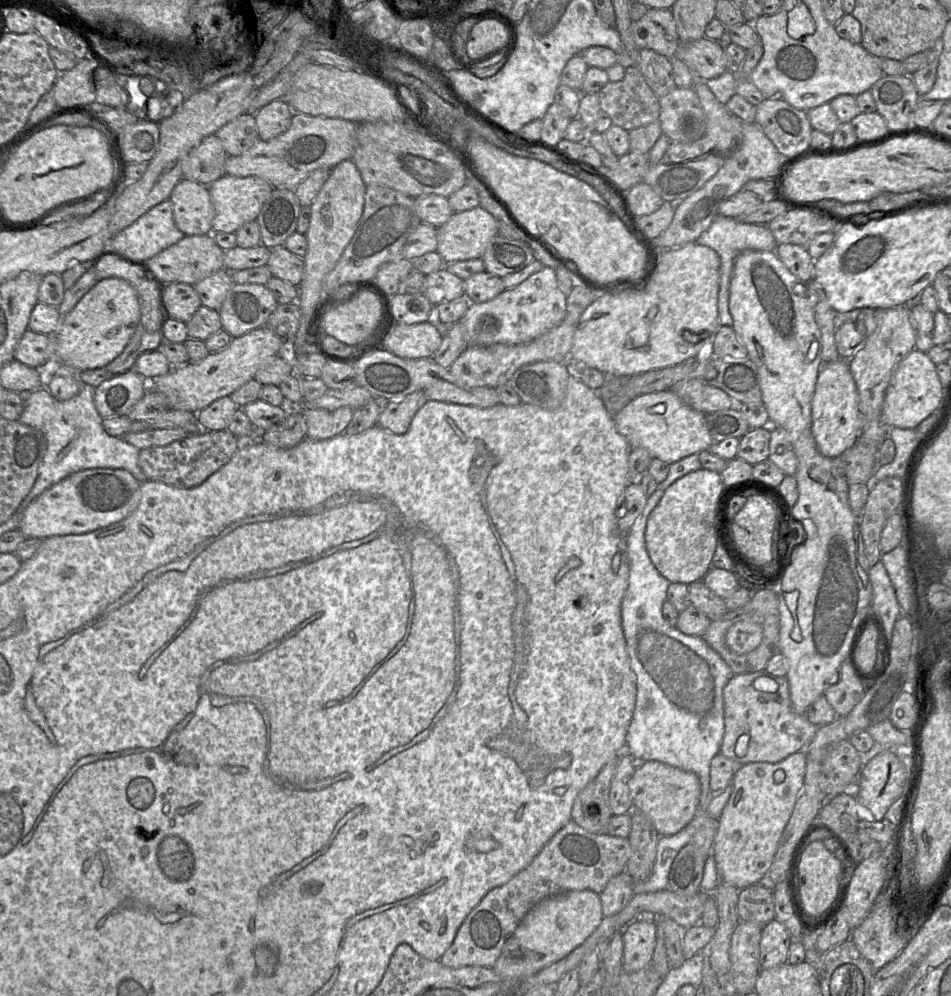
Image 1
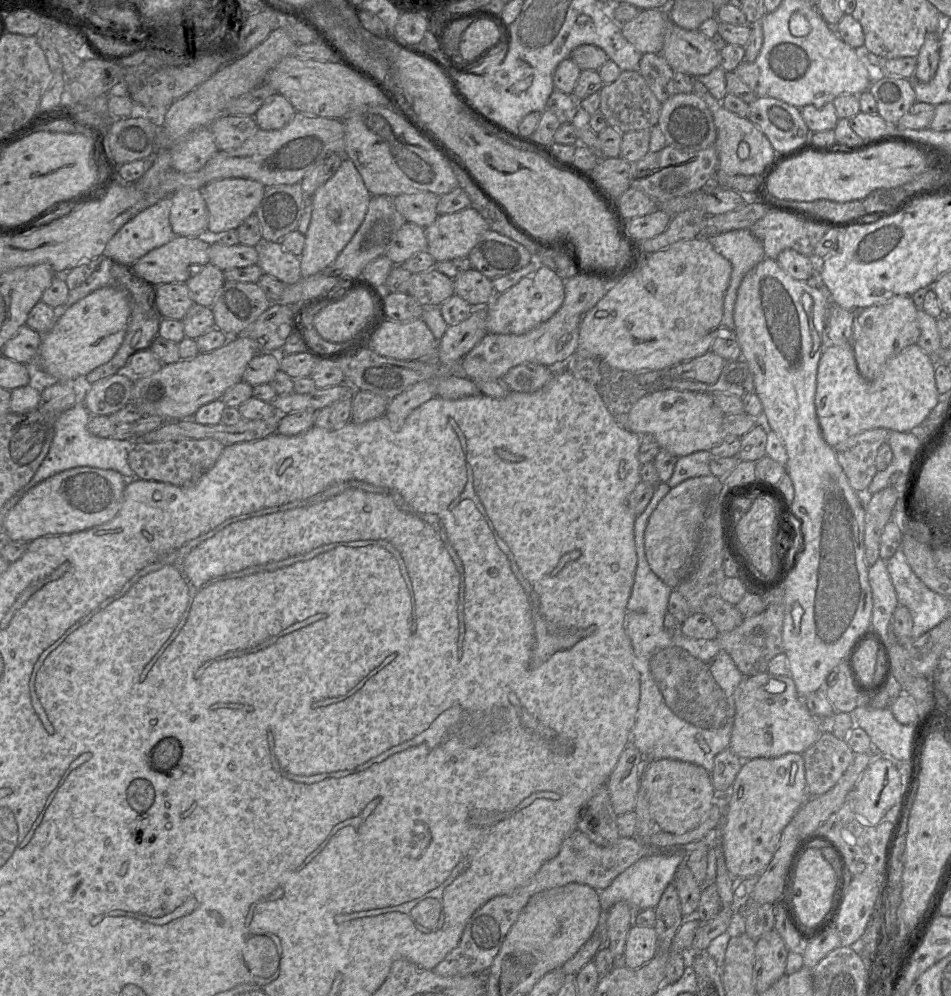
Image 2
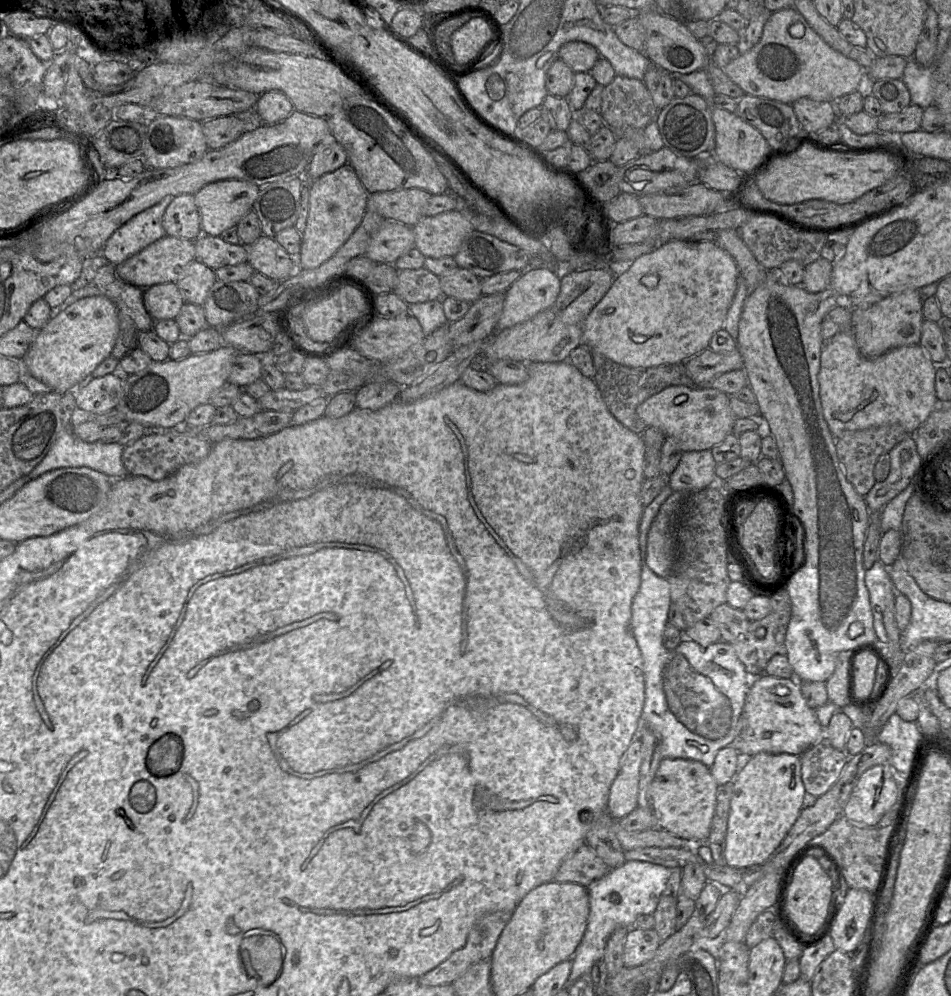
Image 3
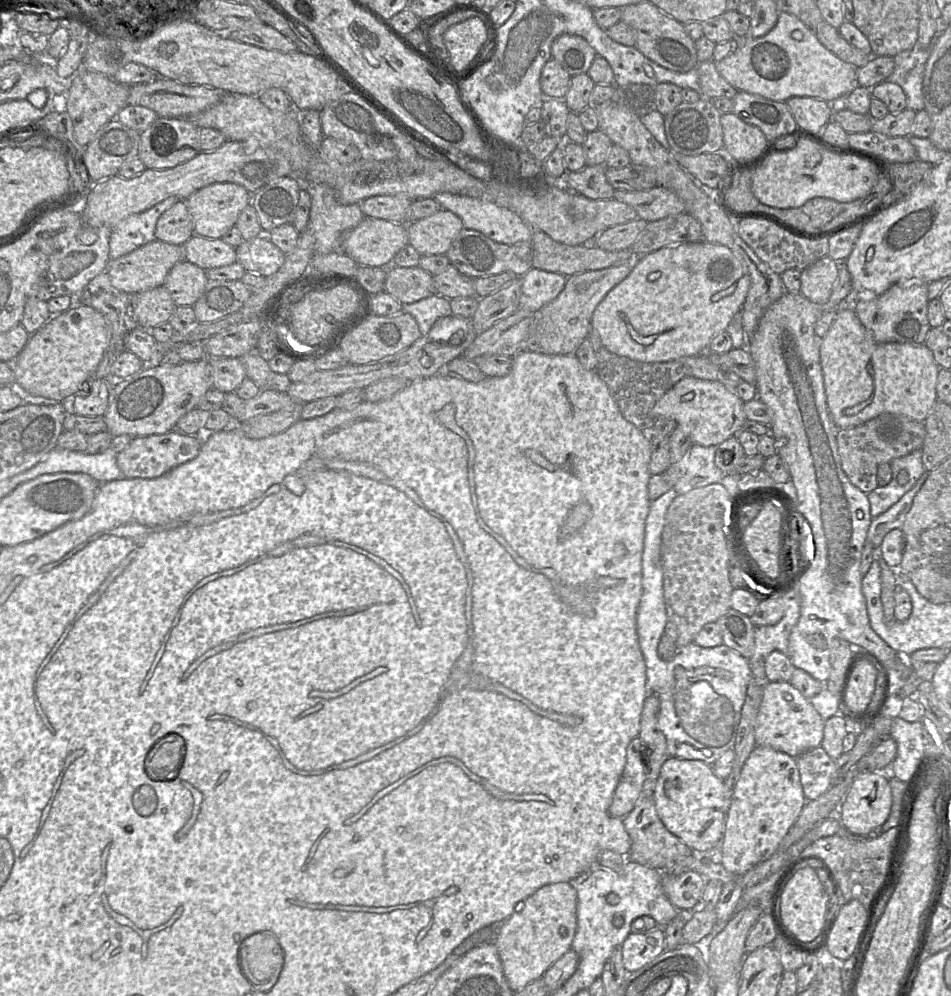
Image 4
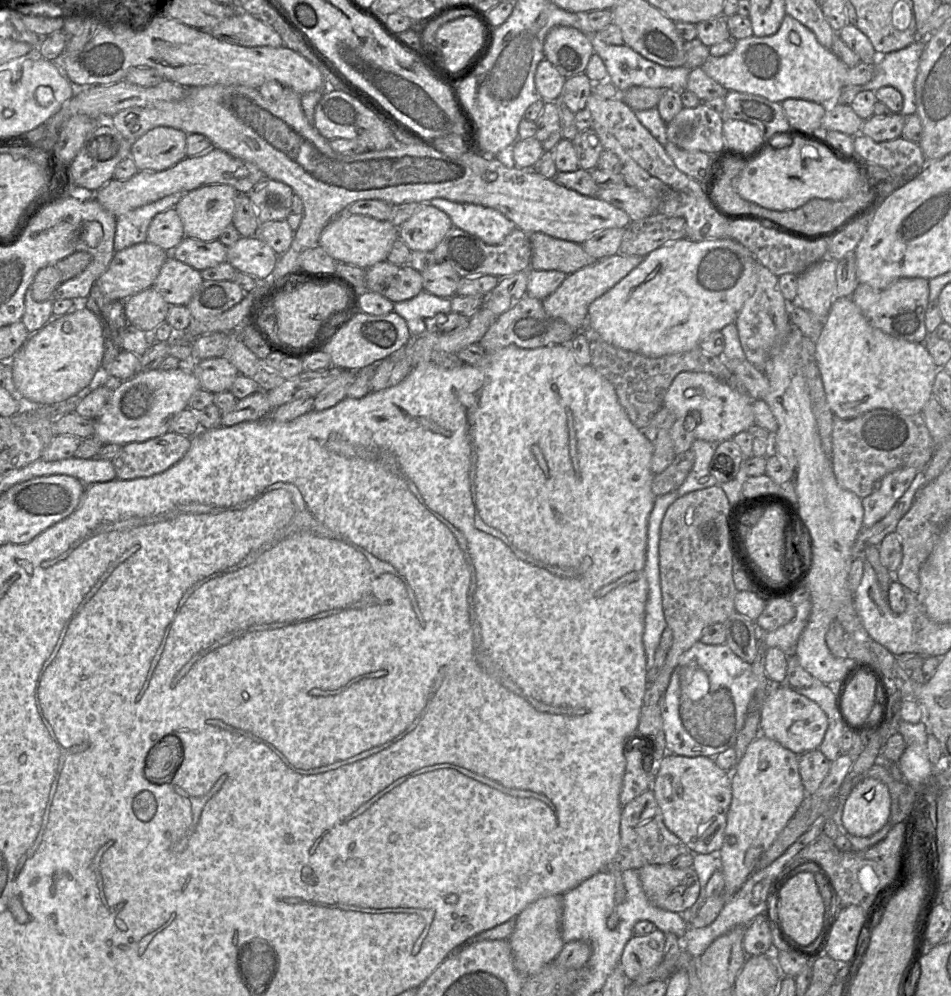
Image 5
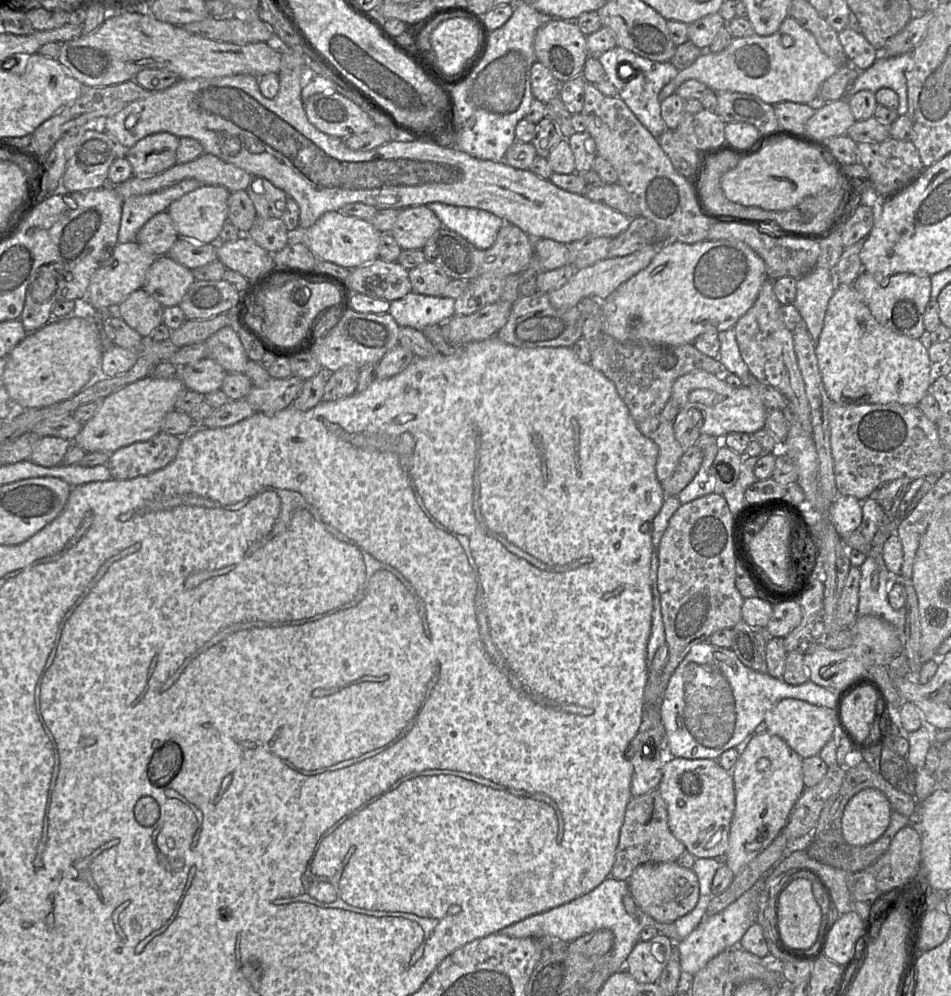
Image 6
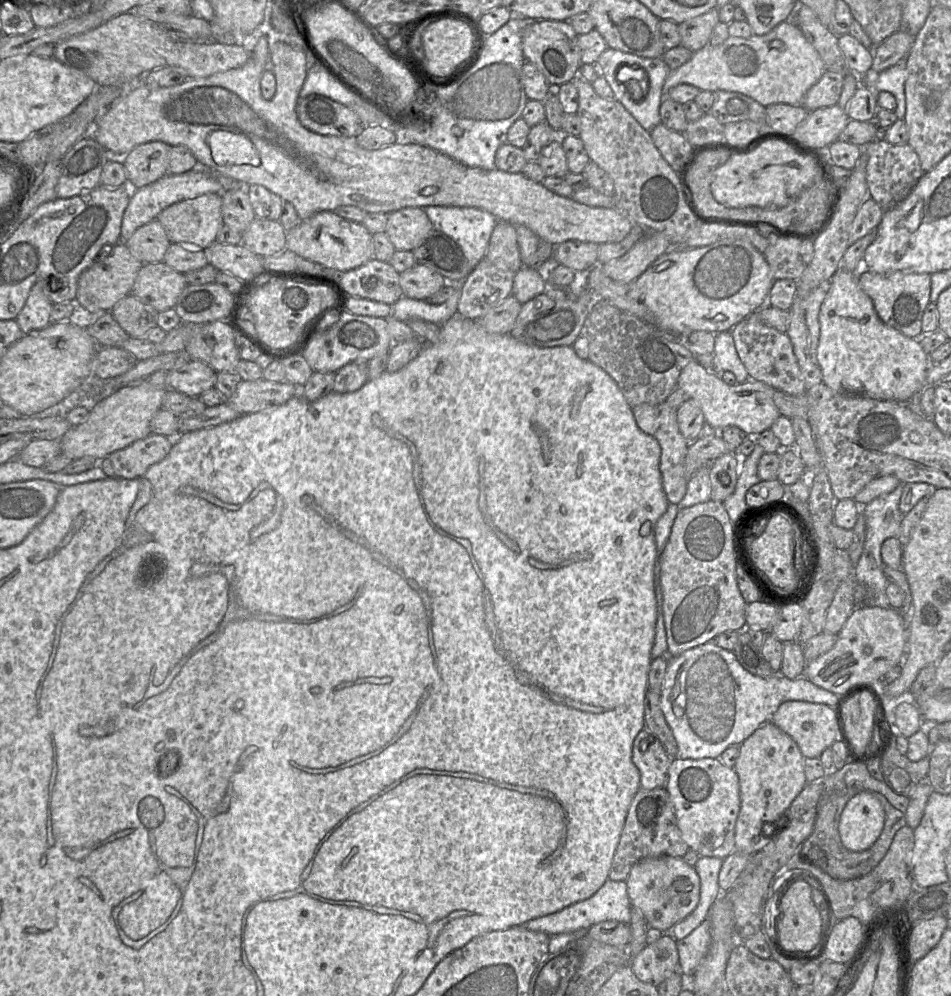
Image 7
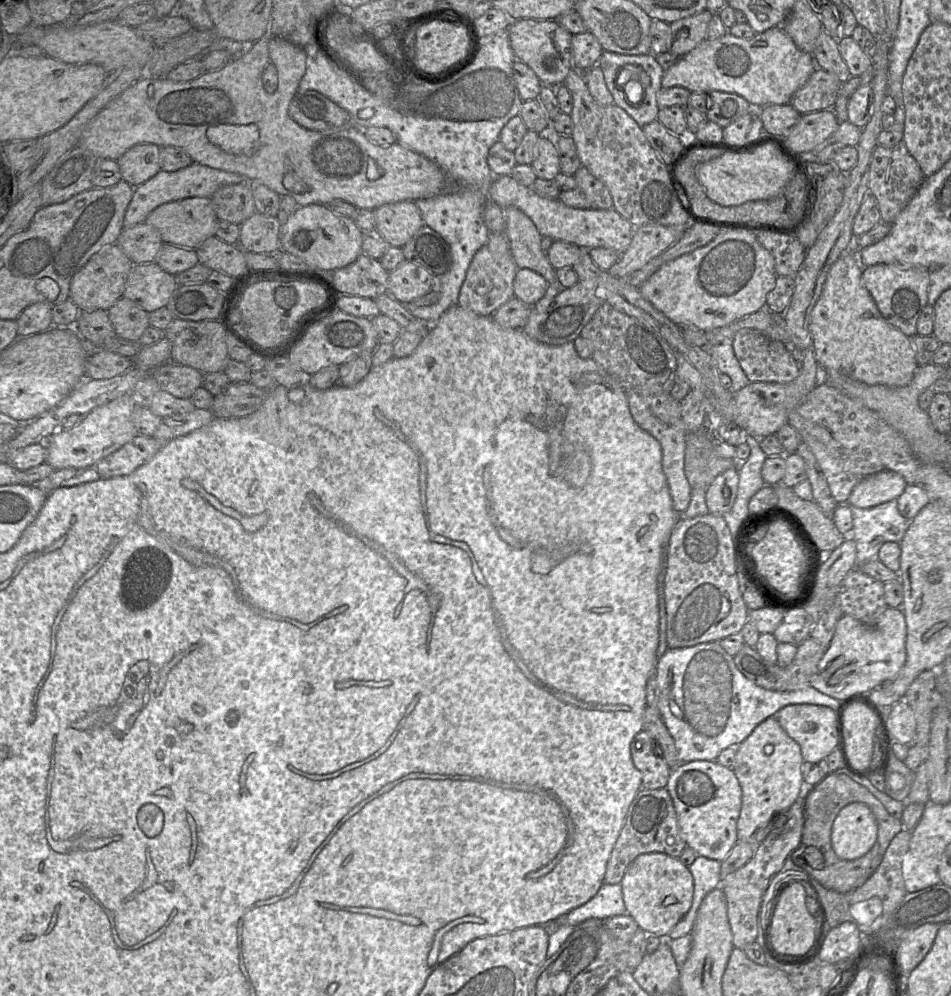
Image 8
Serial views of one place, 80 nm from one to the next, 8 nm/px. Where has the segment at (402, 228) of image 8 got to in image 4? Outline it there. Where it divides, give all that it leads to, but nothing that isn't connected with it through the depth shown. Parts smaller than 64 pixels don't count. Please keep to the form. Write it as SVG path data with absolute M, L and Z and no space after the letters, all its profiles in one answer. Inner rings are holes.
M441 209L428 217L407 224L408 244L421 256L444 255L463 228L460 217Z

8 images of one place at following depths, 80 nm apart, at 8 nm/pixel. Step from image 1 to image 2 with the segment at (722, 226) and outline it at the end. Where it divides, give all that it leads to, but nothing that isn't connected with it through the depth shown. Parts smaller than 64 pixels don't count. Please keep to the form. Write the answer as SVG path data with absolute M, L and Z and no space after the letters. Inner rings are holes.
M749 229L733 230L707 239L732 266L729 287L724 296L721 325L734 331L738 289L747 273L766 259L764 247Z

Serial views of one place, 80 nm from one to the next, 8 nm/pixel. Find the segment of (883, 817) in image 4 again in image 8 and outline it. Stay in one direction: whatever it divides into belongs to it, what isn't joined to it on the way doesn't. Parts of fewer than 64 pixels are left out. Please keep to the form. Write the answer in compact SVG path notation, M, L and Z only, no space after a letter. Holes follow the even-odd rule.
M852 802L843 807L834 820L831 843L836 855L844 860L864 856L876 843L878 825L871 809Z

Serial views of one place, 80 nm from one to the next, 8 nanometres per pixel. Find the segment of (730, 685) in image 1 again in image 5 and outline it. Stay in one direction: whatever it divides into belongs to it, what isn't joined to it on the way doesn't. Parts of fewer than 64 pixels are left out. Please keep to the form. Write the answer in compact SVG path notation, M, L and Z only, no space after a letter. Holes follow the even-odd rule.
M787 684L773 686L760 709L760 733L775 740L797 755L818 749L822 743L830 718L818 704Z

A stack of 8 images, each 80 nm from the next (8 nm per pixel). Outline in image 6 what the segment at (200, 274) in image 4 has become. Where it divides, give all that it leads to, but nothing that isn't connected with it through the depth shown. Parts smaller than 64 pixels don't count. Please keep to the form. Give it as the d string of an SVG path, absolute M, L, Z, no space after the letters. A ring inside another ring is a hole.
M164 255L149 268L142 289L164 307L177 306L194 281L189 268Z

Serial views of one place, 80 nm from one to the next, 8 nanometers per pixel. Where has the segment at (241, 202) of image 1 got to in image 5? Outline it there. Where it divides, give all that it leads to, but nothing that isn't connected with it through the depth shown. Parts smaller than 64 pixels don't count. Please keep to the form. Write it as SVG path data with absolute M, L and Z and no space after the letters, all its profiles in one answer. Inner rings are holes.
M226 184L205 185L185 193L173 207L182 221L185 236L202 241L219 239L222 232L232 224L238 194L234 187Z

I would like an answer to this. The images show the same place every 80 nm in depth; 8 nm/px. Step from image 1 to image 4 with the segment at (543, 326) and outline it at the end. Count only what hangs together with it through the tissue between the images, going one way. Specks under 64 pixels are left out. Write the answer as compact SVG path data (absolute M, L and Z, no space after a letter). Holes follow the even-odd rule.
M531 268L520 278L519 308L537 312L554 300L563 290L566 276Z

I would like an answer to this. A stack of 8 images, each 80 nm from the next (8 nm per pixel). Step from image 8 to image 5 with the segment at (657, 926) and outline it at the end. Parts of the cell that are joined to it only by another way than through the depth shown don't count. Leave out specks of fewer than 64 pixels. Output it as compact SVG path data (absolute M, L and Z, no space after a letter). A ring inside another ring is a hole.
M647 864L638 869L639 878L646 896L656 907L682 913L692 907L700 894L700 881L694 867L684 869L670 864Z

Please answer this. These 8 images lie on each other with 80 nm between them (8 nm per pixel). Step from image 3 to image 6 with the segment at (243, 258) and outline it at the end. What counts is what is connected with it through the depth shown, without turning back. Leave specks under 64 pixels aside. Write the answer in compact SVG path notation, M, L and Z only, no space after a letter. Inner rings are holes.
M179 238L171 247L168 256L190 270L202 267L217 259L217 243L199 243L190 238Z

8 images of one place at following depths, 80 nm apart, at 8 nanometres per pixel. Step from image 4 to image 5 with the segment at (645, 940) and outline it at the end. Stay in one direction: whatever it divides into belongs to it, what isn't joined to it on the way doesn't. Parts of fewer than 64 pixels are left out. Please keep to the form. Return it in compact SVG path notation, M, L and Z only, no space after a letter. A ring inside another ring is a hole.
M657 928L644 936L633 935L620 960L627 979L634 980L659 965L664 958L665 942L665 933Z

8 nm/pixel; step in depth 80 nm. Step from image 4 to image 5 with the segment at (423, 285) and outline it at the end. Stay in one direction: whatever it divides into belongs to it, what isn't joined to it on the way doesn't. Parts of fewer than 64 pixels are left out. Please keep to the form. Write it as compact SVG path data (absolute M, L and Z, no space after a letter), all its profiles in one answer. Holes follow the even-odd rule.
M384 260L366 269L365 290L376 292L393 303L409 300L423 291L422 275L408 265L395 265Z

